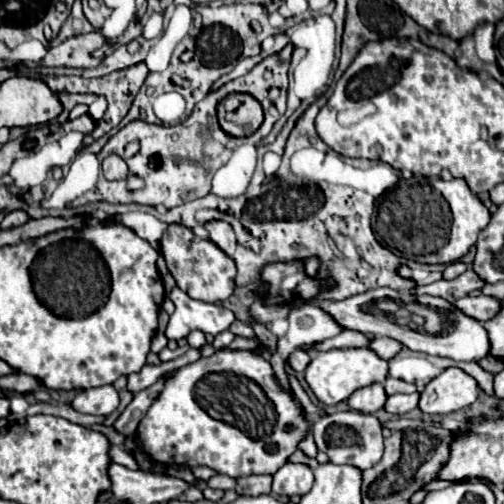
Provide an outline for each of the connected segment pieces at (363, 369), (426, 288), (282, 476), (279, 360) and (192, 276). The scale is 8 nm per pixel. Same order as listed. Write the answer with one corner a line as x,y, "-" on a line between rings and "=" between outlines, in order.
363,347
363,349
331,349
331,351
315,353
315,357
311,359
311,363
305,371
305,379
307,379
309,387
313,389
317,399
323,401
325,405
335,405
339,401
345,401
355,389
367,387
367,385
377,383
377,381
383,383
387,379
387,375
389,375
387,361
381,359
369,347
=
469,267
461,277
453,279
453,281
437,281
437,283
431,283
431,285
423,285
423,287
415,287
413,293
415,295
433,295
433,297
443,297
447,301
451,299
459,299
463,295
469,295
471,291
481,291
485,285
485,281
=
285,463
273,475
273,495
305,495
313,485
313,471
307,465
=
303,305
299,309
293,309
289,313
289,331
287,335
283,335
279,339
279,347
273,353
273,357
269,359
281,385
289,387
287,375
285,375
285,359
299,349
301,345
307,343
319,343
325,341
329,337
335,337
341,331
341,327
321,309
317,309
315,305
=
169,225
161,239
161,251
177,285
193,299
205,303
219,303
233,295
235,289
235,263
213,241
199,239
183,225

